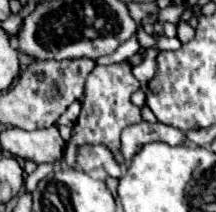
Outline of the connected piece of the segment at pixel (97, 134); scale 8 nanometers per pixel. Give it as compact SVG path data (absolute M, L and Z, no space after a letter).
M130 64L96 66L88 74L86 86L84 86L84 96L82 96L82 112L80 112L80 118L74 126L74 136L68 142L66 152L64 152L64 160L68 166L76 166L76 148L80 144L106 144L114 152L116 160L122 160L122 156L120 156L120 132L128 124L136 124L142 120L140 108L130 102L130 96L132 96L132 92L136 92L138 86L140 86L140 82L130 72Z

